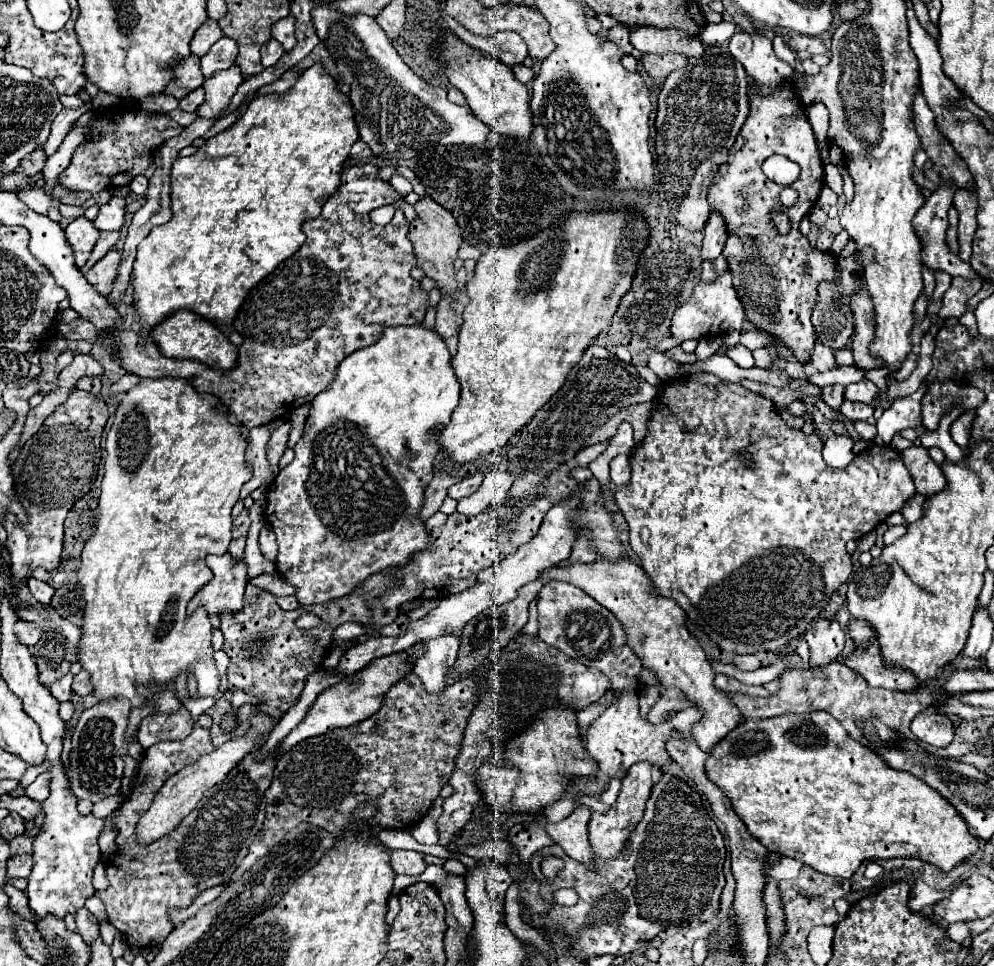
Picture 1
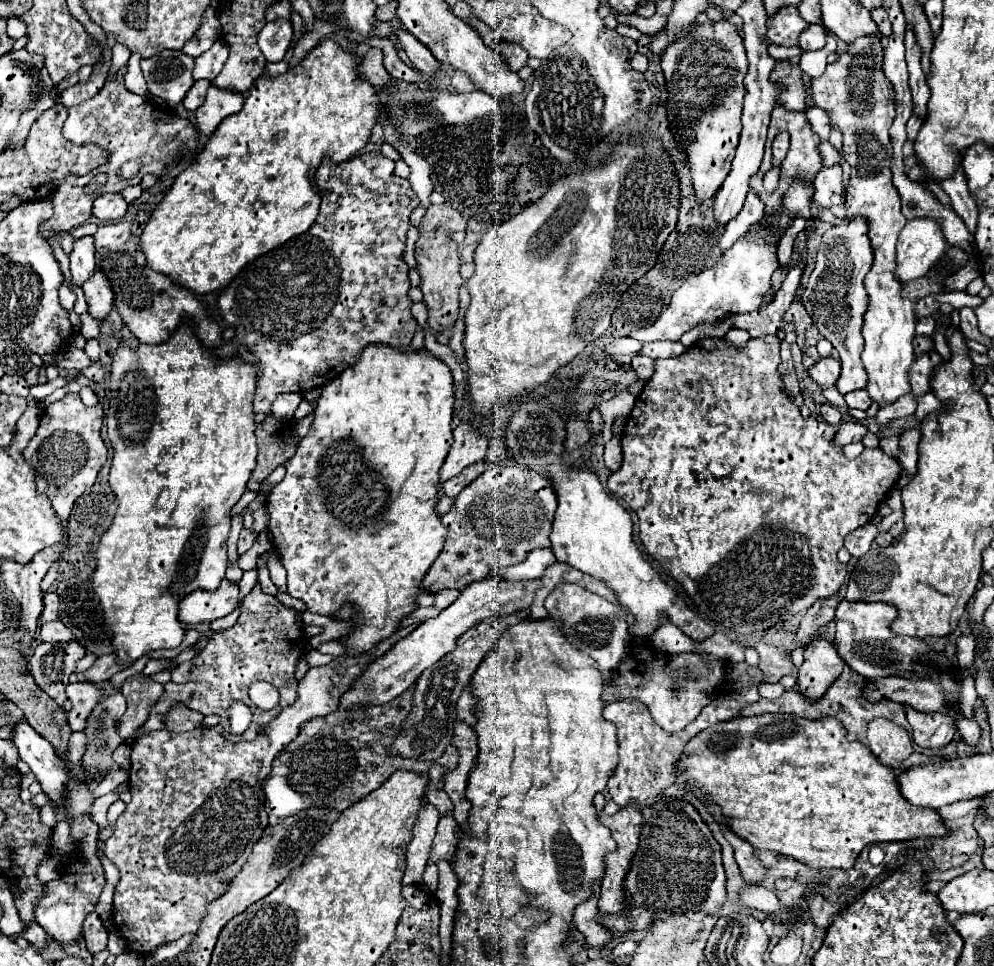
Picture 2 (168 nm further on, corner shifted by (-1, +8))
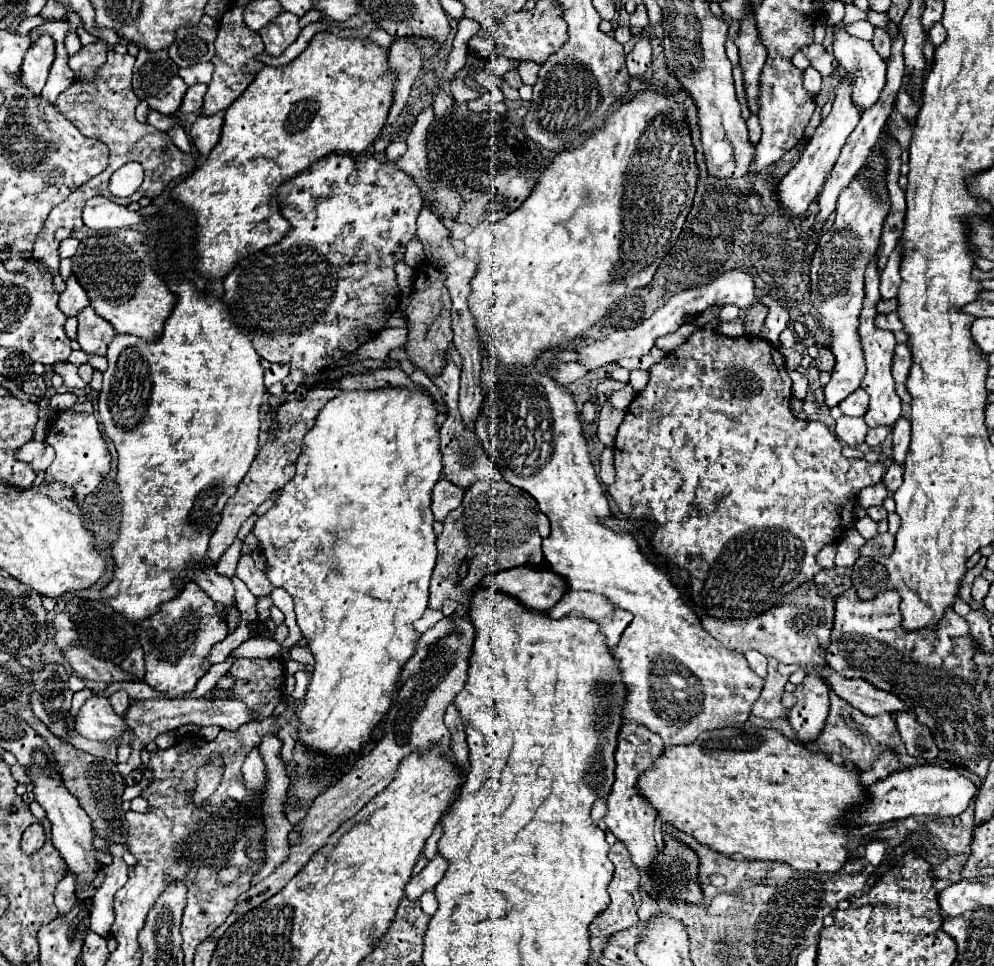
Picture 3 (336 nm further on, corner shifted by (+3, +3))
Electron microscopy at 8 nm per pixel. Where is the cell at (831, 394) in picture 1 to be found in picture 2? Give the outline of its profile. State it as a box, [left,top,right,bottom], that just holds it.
[809,358,841,388]

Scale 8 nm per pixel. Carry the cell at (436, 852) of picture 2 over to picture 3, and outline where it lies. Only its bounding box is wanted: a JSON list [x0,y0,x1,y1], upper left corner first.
[405,855,445,901]

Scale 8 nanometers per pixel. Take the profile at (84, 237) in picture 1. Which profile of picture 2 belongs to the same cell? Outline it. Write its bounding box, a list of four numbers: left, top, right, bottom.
[69,236,95,284]

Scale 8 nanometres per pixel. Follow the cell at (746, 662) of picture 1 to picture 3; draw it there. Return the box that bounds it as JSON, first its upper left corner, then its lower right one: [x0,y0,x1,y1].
[745,651,767,677]

